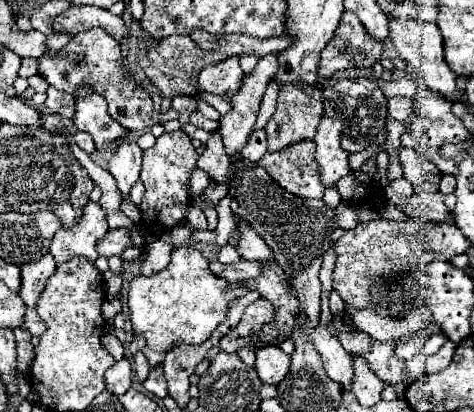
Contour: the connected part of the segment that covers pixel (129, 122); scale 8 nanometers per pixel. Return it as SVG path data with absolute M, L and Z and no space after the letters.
M92 28L88 32L80 32L72 36L68 46L64 46L60 52L50 52L48 56L40 58L40 74L46 78L48 84L52 84L58 90L64 90L68 94L74 94L78 86L90 84L98 94L102 94L108 102L108 114L120 122L126 130L144 130L150 122L152 114L152 100L146 90L140 90L140 86L134 84L134 80L124 78L120 72L120 44L108 36L102 28Z

